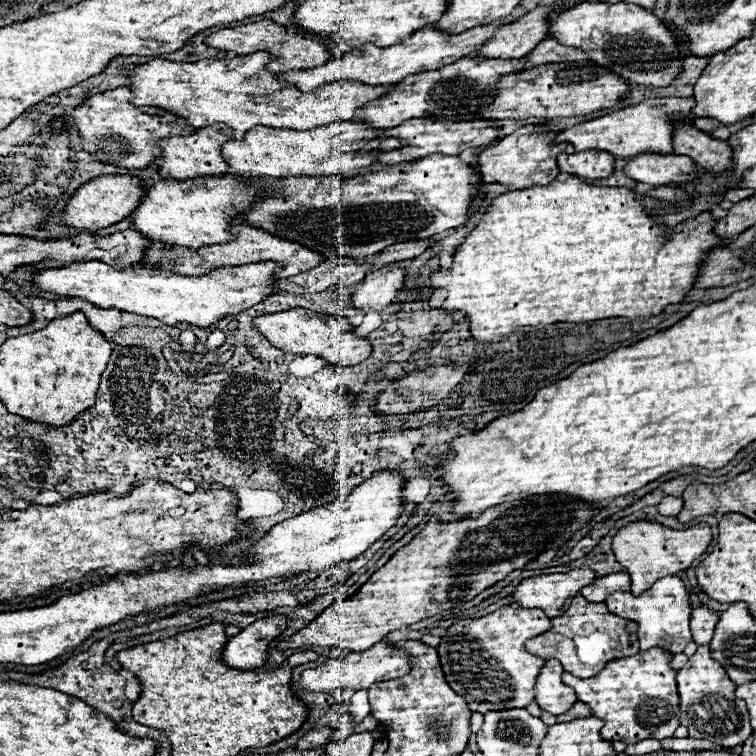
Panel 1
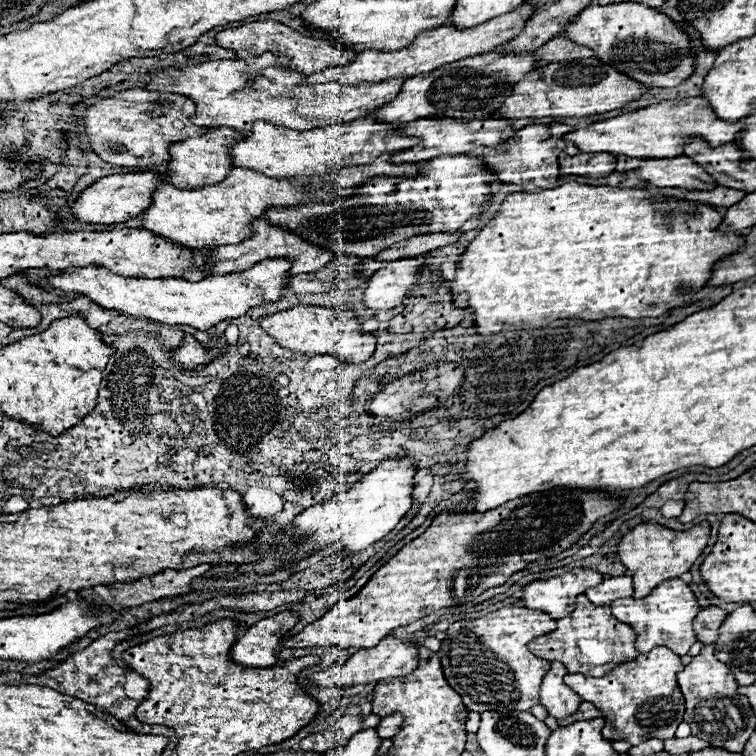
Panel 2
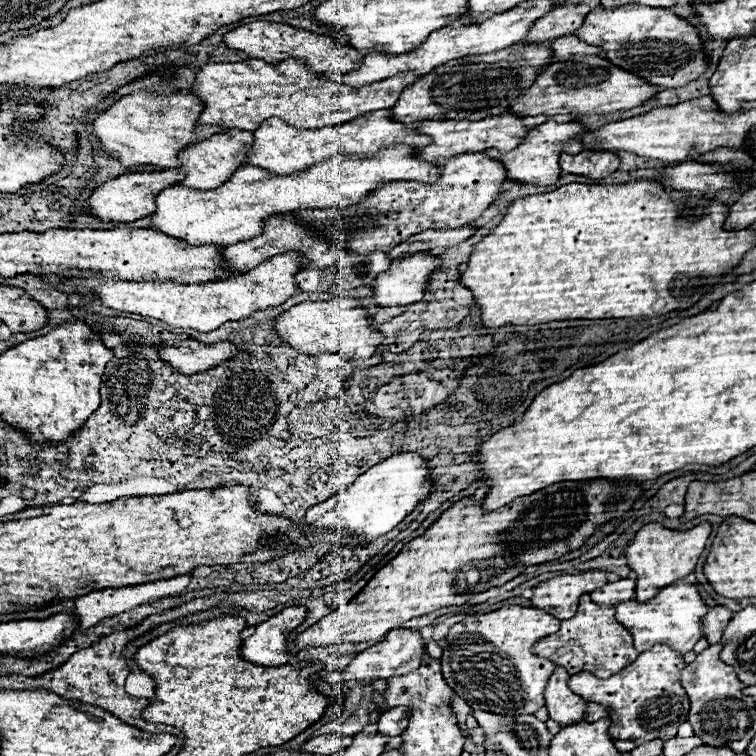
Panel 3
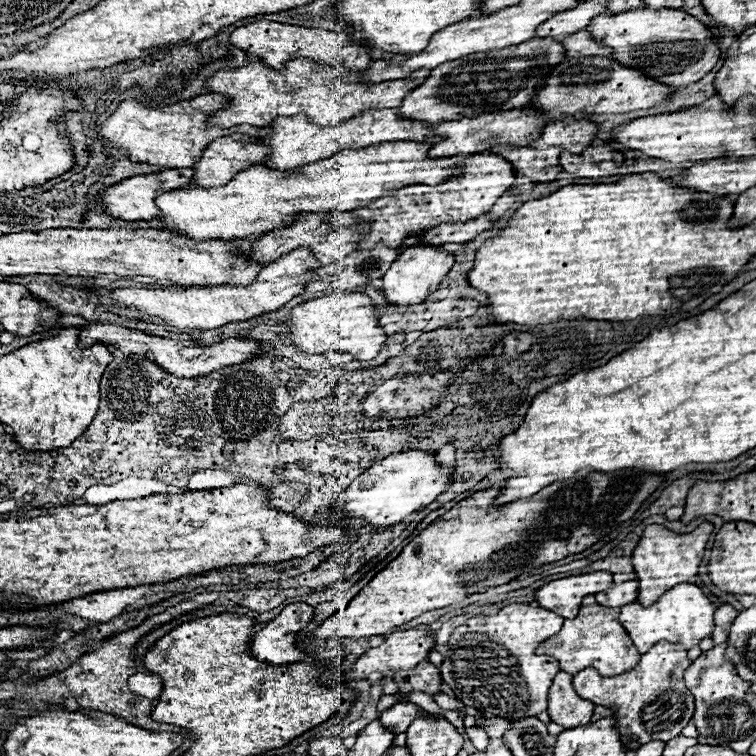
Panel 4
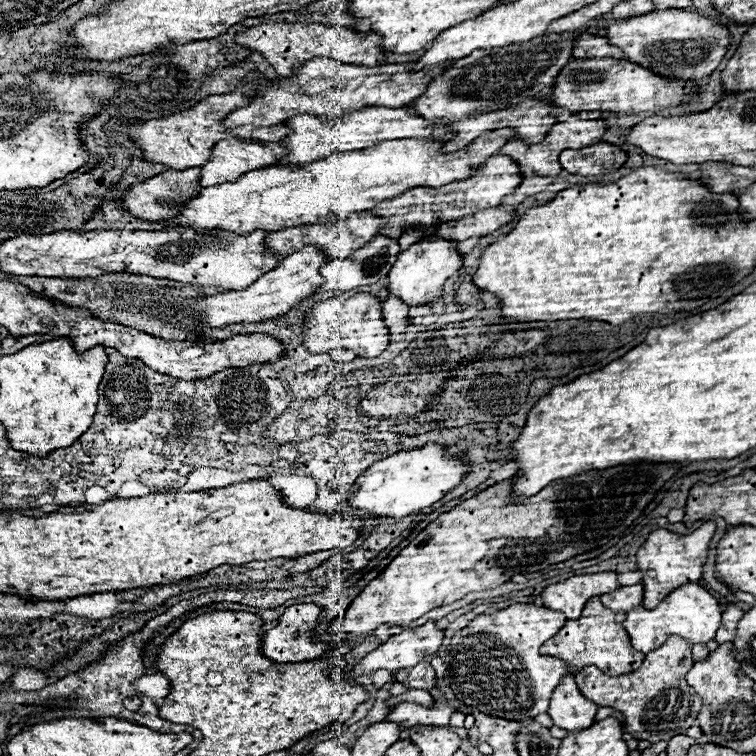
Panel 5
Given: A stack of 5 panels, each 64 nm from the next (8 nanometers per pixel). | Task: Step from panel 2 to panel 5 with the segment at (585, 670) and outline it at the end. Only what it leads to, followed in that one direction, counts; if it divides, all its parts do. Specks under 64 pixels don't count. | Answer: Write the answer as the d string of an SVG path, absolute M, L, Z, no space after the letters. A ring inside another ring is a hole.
M590 598L580 614L578 620L566 620L564 628L546 640L540 648L540 654L546 656L556 656L564 660L572 672L580 672L586 666L596 666L600 668L606 676L622 676L628 672L634 672L642 664L642 652L634 650L630 644L630 638L622 626L622 612L614 612L602 606L598 598Z

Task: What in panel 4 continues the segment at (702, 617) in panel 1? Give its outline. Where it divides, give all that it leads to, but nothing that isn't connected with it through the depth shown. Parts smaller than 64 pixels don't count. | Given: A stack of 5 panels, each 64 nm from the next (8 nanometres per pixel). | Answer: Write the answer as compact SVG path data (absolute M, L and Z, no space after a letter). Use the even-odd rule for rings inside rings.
M724 604L716 610L716 614L714 614L714 632L710 636L714 644L726 642L726 636L730 632L730 624L734 622L734 616L738 616L738 610L734 610L728 604Z

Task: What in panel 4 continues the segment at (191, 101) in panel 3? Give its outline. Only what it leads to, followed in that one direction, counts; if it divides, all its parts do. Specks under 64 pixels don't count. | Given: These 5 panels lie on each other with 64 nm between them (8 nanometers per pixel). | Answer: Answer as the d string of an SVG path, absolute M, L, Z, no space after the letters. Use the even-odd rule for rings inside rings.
M202 94L190 100L178 100L162 108L150 108L138 102L136 98L128 98L128 100L122 100L120 106L108 116L108 120L100 124L100 132L116 148L126 150L132 162L144 162L144 164L164 166L164 168L188 168L198 160L198 156L202 154L202 148L206 148L204 144L208 144L214 138L228 136L232 132L242 132L242 134L260 138L266 132L270 132L268 127L248 125L234 126L229 129L208 126L206 116L210 116L210 112L222 110L224 106L226 106L224 96L214 96L214 94Z

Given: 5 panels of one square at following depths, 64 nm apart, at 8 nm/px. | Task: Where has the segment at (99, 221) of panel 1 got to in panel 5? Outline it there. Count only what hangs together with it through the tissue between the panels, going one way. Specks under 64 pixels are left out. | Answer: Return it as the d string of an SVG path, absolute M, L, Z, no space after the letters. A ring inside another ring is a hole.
M186 168L186 170L166 170L158 176L152 176L144 182L134 182L124 190L124 196L120 200L122 208L134 216L134 218L142 218L142 220L150 220L150 222L160 222L160 220L168 220L174 218L176 210L174 208L166 208L162 206L158 200L166 198L166 200L174 200L174 202L186 202L186 198L198 194L200 188L200 170L198 168Z

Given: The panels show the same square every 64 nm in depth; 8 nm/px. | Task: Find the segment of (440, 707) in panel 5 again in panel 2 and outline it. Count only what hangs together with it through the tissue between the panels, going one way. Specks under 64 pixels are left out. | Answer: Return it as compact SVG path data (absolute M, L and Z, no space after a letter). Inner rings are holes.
M392 716L392 718L382 718L378 728L376 728L376 734L380 738L390 738L394 736L394 732L398 730L398 724L400 724L400 716Z

